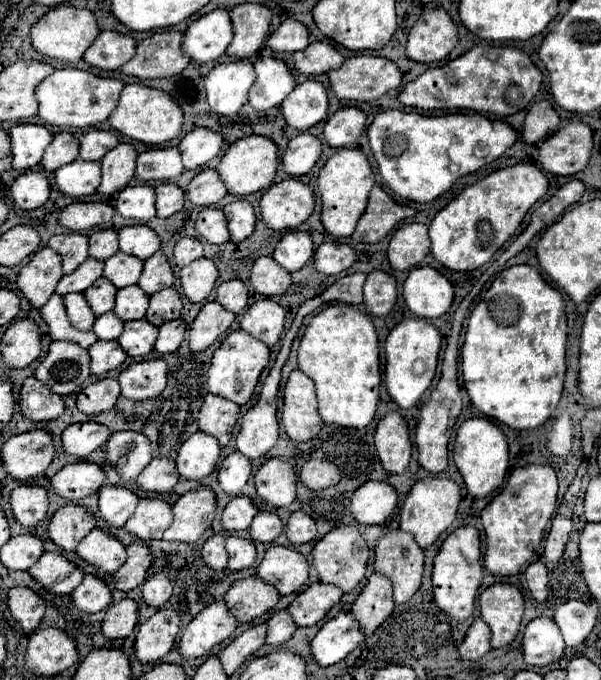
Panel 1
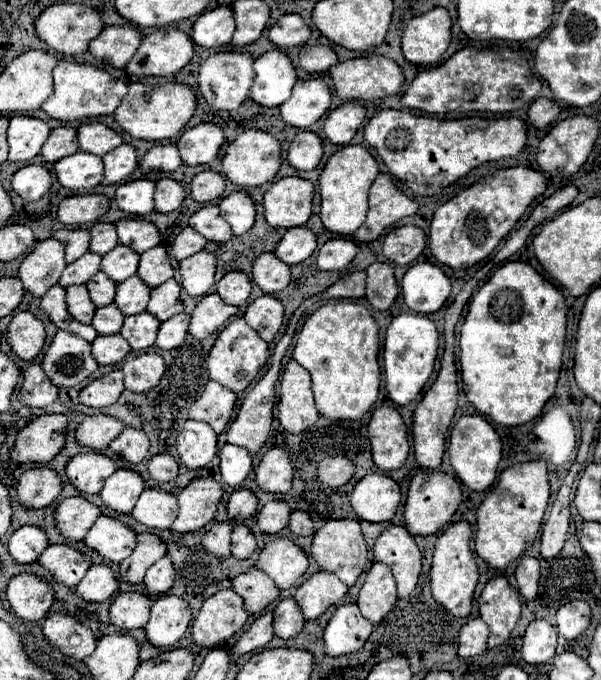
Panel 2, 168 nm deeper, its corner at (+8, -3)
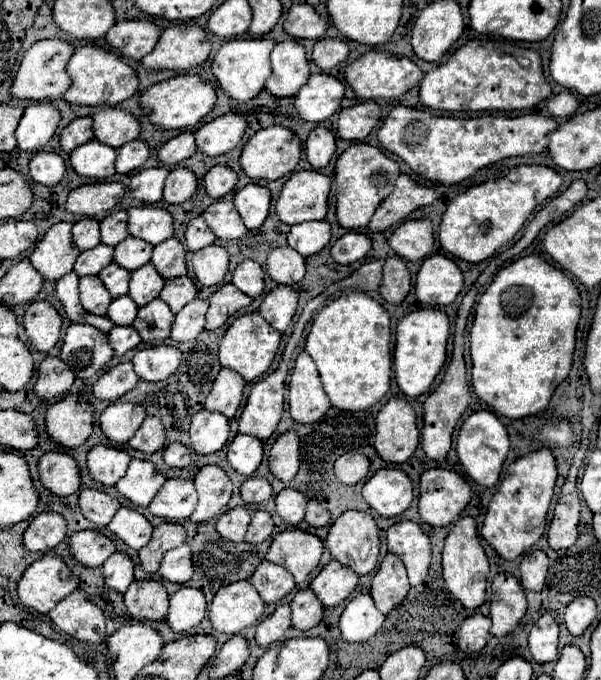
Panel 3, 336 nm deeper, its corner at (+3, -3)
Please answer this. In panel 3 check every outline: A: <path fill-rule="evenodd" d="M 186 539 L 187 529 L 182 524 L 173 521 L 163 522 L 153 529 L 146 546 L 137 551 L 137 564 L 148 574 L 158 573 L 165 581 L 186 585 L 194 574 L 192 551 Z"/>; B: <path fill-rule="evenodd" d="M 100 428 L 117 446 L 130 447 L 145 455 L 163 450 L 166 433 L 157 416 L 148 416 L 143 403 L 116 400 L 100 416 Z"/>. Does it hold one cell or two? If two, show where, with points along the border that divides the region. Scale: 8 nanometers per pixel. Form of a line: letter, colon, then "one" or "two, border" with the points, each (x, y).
A: two, border (185, 543), (172, 547), (162, 557), (158, 572)
B: two, border (147, 415), (127, 440), (127, 445)

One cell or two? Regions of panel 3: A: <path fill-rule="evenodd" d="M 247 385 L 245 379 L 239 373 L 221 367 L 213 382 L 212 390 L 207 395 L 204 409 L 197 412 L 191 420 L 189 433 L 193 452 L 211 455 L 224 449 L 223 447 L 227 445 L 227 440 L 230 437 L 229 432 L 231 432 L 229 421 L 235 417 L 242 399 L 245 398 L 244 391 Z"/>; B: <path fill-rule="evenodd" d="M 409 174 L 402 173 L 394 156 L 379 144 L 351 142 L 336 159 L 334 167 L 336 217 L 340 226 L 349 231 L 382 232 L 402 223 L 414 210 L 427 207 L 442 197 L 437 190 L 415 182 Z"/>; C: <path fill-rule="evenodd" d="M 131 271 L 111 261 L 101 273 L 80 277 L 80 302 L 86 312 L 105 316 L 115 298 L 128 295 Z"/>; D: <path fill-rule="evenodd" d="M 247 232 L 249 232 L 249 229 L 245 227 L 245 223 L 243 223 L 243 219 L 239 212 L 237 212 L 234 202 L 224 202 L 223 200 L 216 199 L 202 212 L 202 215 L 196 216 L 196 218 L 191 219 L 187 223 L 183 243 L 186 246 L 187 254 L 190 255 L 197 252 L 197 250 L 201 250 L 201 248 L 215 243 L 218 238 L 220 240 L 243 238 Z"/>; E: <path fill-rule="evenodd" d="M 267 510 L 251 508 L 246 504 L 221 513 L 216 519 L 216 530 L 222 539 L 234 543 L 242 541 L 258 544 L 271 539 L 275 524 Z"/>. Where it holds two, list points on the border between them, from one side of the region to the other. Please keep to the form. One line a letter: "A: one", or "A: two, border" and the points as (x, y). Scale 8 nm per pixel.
A: two, border (204, 409), (219, 411), (229, 419)
B: two, border (401, 172), (394, 181), (390, 194), (374, 210), (367, 229)
C: two, border (98, 274), (101, 283), (114, 298)
D: two, border (202, 215), (204, 222), (217, 238)
E: two, border (253, 510), (251, 521), (243, 538), (244, 540)

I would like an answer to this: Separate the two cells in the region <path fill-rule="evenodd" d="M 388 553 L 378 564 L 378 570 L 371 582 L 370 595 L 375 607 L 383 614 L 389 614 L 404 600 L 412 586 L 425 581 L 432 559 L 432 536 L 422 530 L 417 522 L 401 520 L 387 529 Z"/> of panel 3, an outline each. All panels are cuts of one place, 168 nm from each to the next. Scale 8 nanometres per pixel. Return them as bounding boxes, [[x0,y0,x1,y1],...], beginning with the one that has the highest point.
[[387,520,432,587],[370,553,410,614]]

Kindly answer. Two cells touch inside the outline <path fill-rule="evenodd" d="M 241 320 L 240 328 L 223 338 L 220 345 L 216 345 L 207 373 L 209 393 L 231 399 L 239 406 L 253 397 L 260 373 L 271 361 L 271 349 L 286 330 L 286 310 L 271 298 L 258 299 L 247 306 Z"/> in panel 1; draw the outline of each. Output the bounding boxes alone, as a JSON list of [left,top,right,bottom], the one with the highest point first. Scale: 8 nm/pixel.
[[240,298,286,348],[207,328,271,406]]

